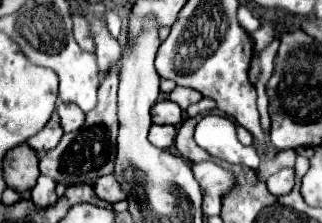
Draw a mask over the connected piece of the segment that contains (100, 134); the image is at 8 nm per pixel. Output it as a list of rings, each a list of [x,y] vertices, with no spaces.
[[[117,61],[109,71],[107,77],[101,81],[99,87],[99,103],[93,111],[87,113],[87,119],[81,129],[73,133],[65,133],[61,137],[61,143],[55,149],[49,149],[41,157],[41,173],[47,173],[49,177],[55,177],[57,183],[73,185],[73,183],[89,183],[93,185],[95,179],[113,173],[115,169],[115,157],[117,157],[117,83],[119,83],[119,71],[121,61]]]

